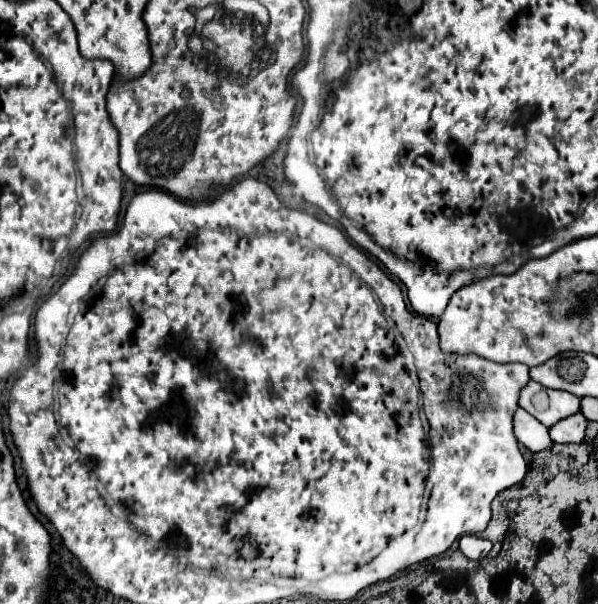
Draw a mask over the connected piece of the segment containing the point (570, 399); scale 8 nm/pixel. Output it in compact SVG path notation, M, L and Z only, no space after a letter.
M531 380L521 392L519 406L545 426L555 426L559 420L581 412L581 398L569 392L545 388Z

